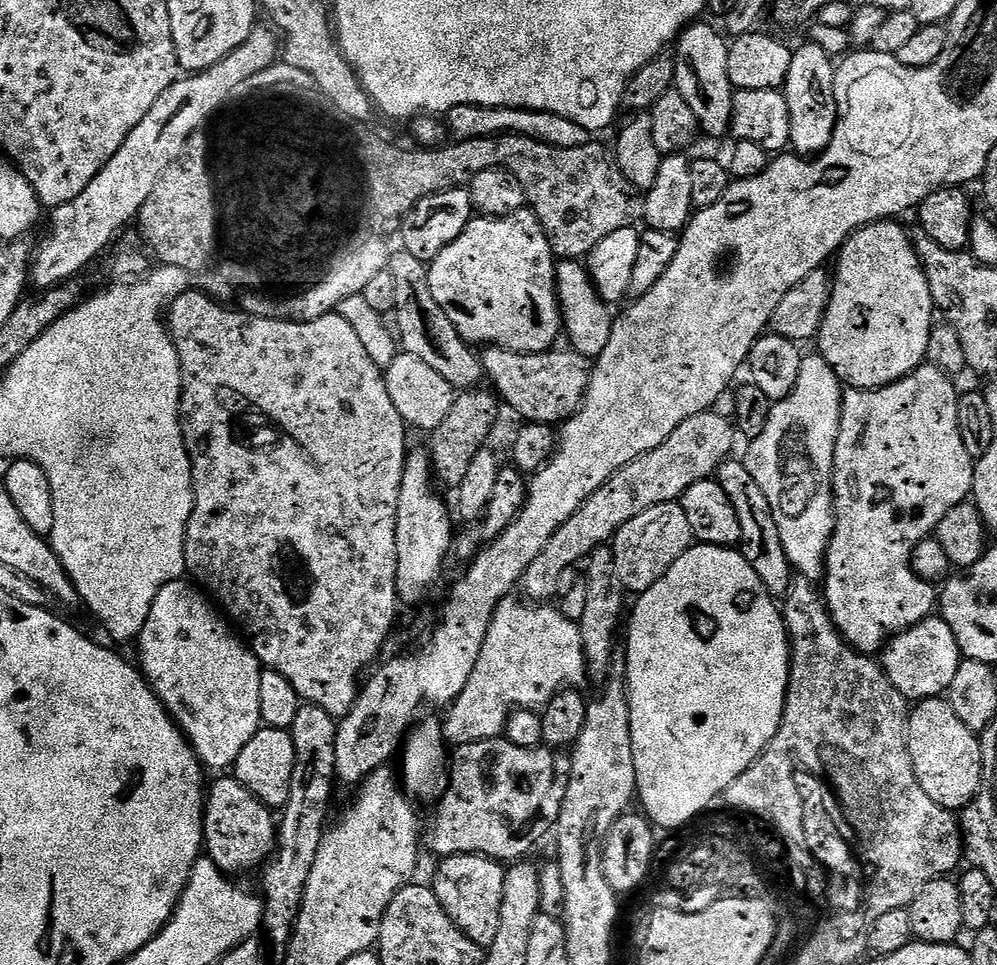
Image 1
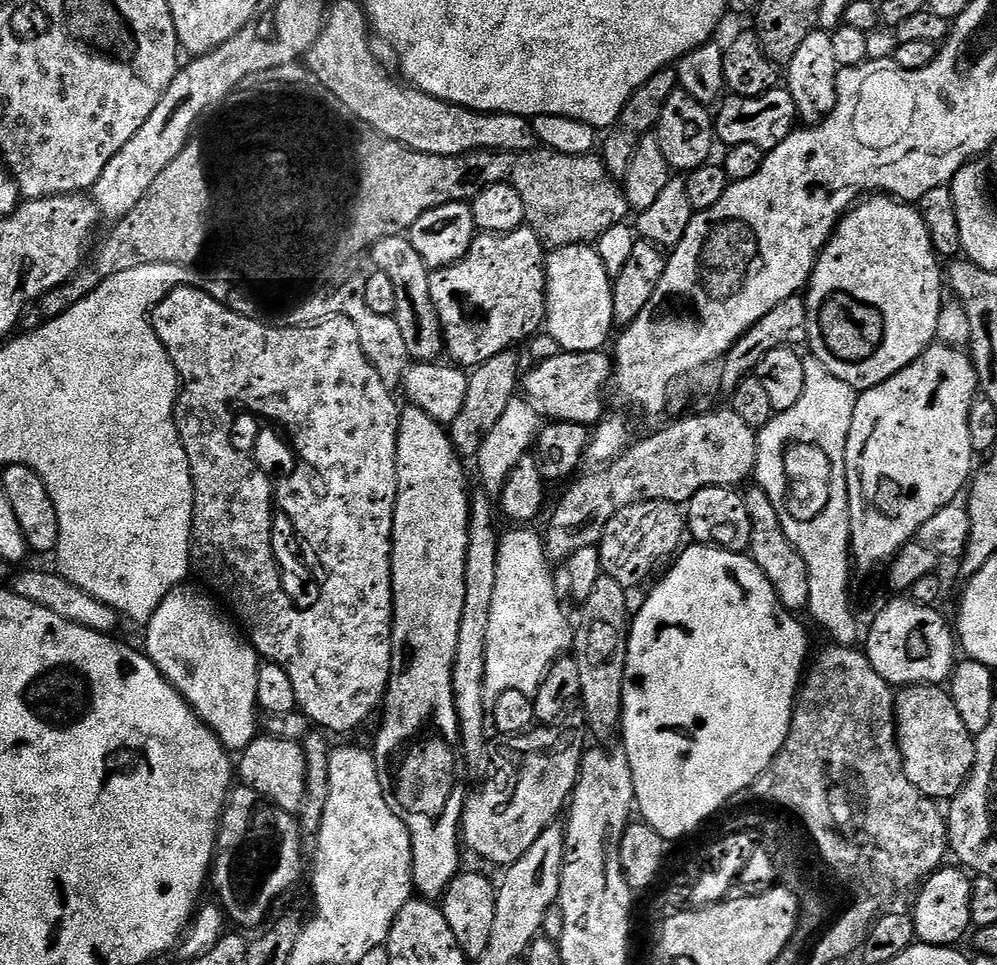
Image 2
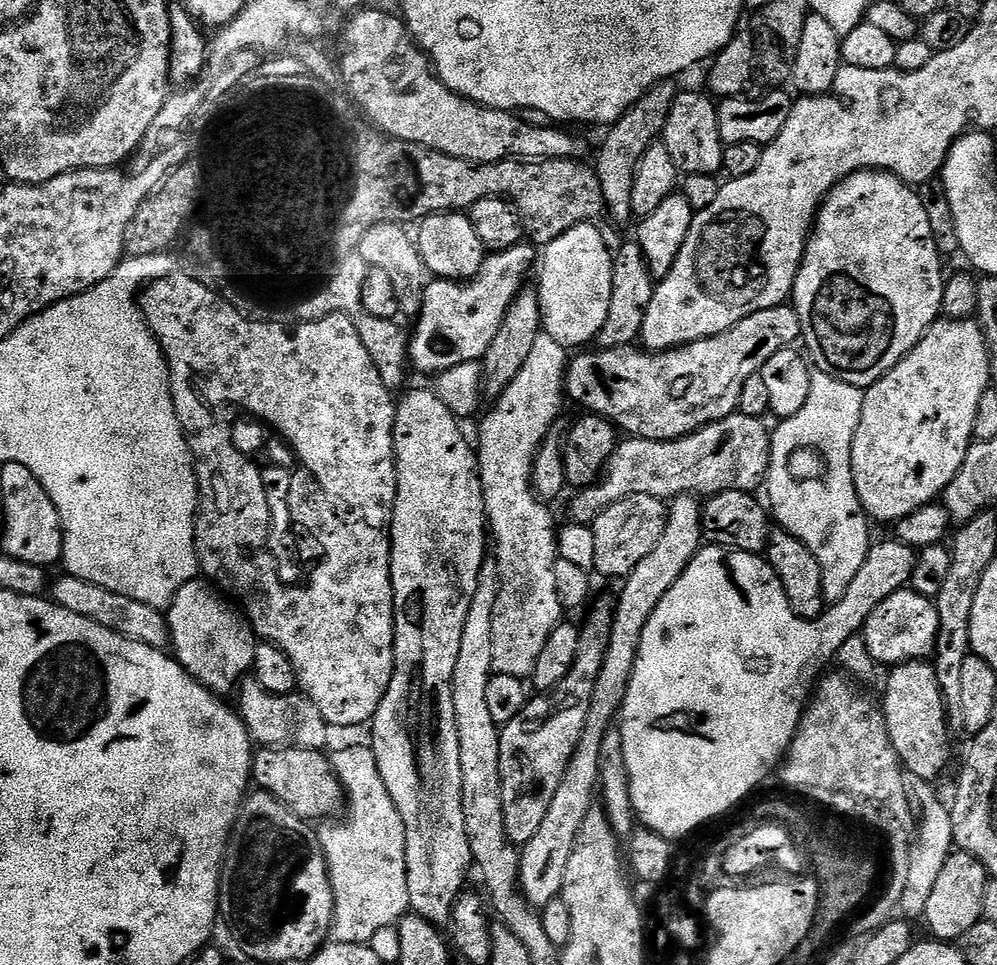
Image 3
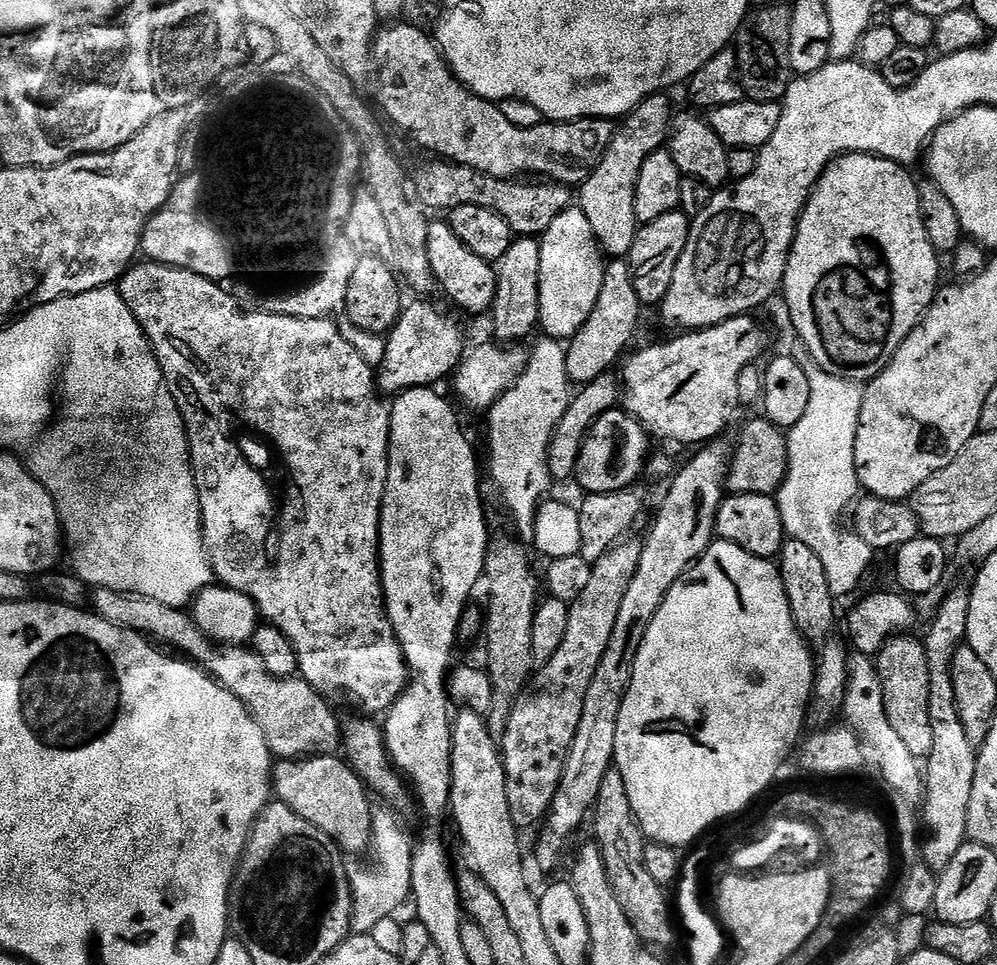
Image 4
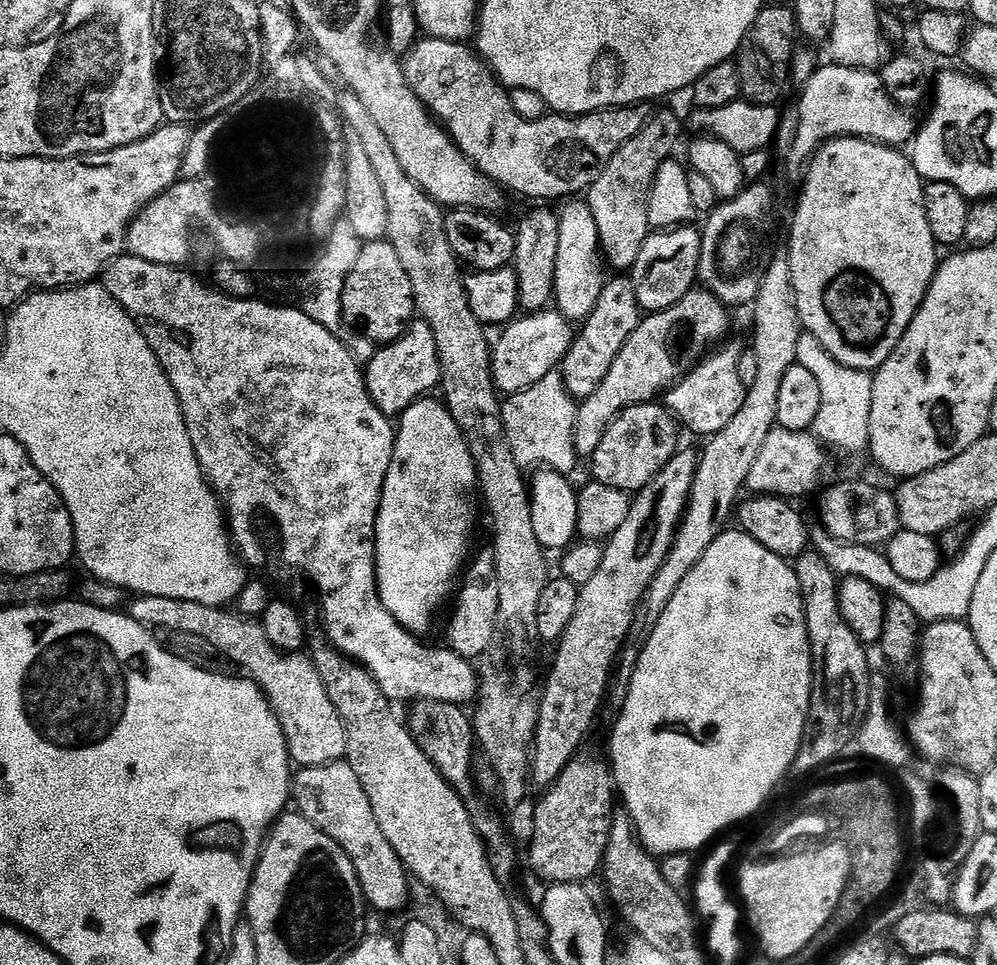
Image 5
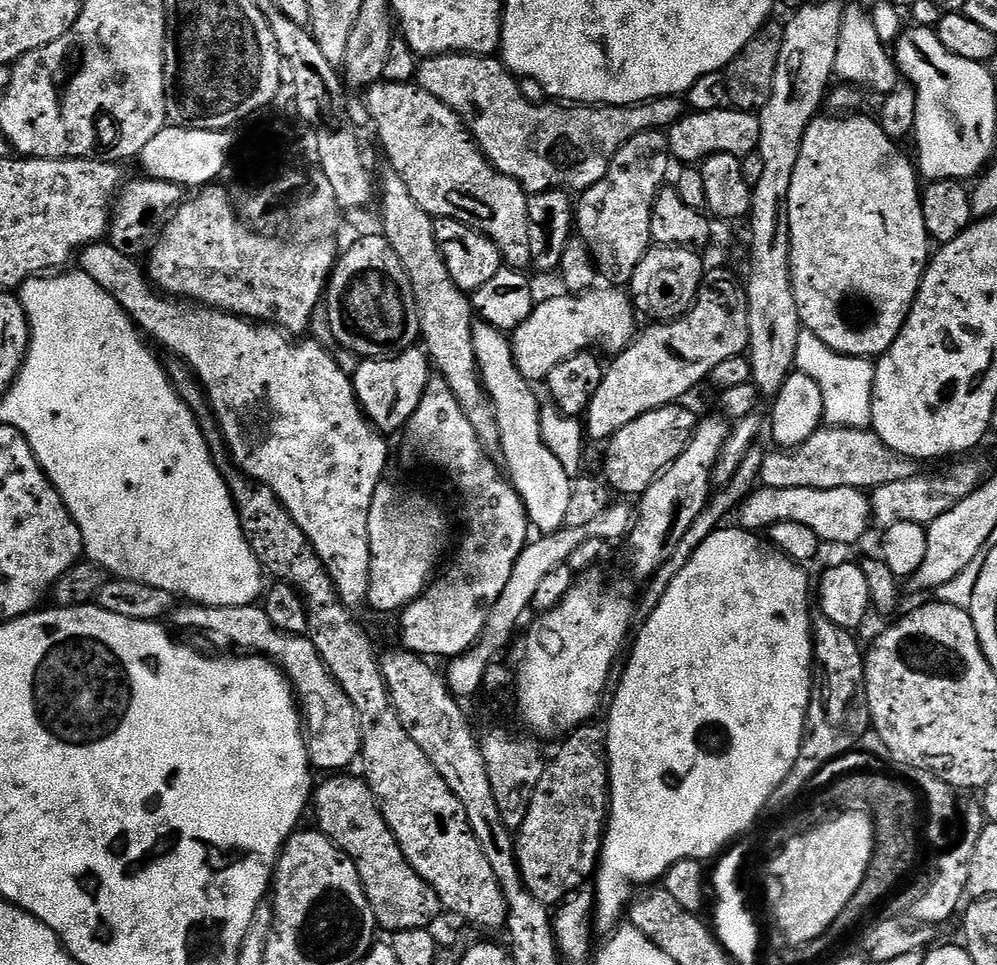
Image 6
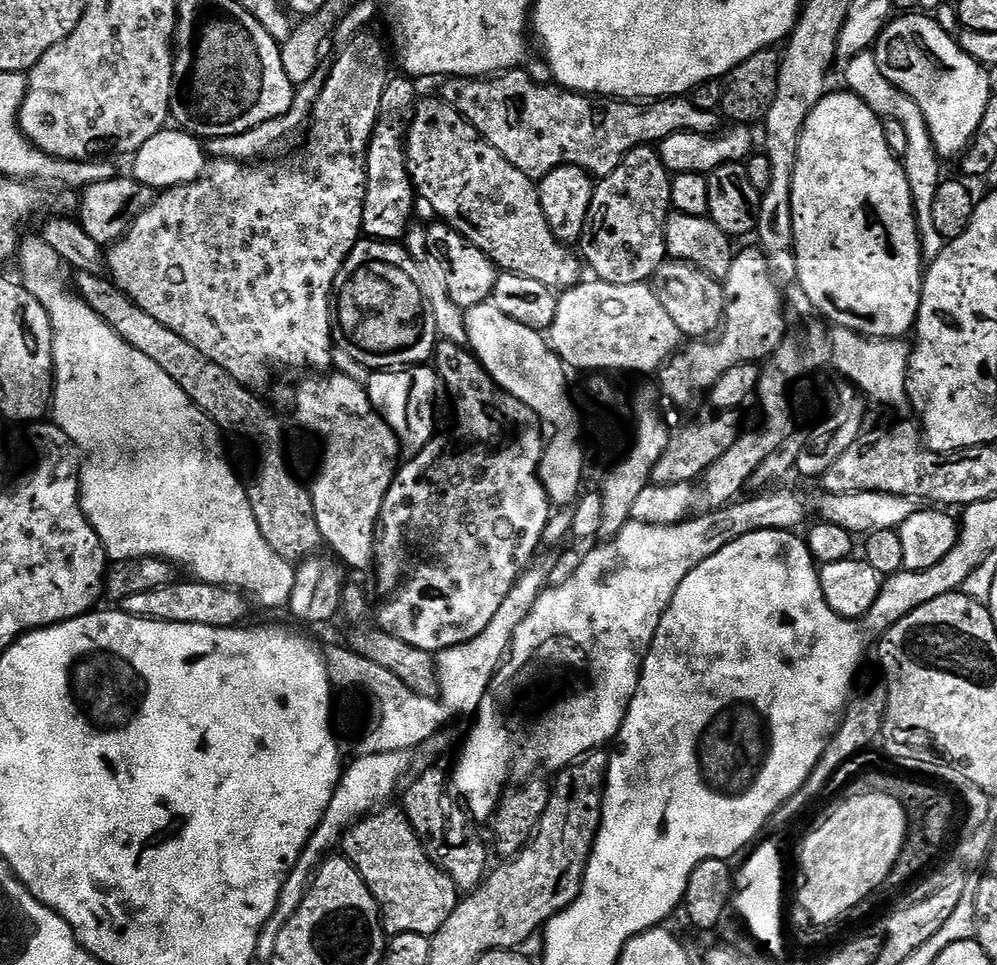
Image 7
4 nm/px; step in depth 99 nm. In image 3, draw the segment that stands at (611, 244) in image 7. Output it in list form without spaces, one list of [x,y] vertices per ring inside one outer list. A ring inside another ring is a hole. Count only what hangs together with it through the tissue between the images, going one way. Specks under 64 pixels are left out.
[[[675,79],[658,82],[650,90],[646,90],[646,94],[642,94],[642,98],[638,98],[634,107],[626,110],[626,114],[621,120],[617,120],[605,131],[608,133],[605,134],[604,141],[600,144],[600,153],[597,154],[596,160],[594,159],[594,167],[598,174],[598,182],[602,186],[602,198],[607,215],[612,215],[617,220],[617,222],[615,221],[617,225],[633,219],[630,194],[634,191],[634,174],[638,170],[638,162],[642,162],[642,154],[646,154],[646,150],[650,150],[650,146],[657,143],[664,135],[666,118],[670,118],[670,106],[674,106],[674,98],[678,91],[676,84]]]

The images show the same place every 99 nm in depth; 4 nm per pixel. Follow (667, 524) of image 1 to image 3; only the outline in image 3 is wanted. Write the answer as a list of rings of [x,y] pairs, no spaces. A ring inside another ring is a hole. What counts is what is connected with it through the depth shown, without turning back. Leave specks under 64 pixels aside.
[[[650,494],[625,496],[623,500],[599,512],[590,526],[594,534],[595,571],[604,576],[627,578],[634,566],[638,566],[638,562],[642,562],[642,558],[646,558],[646,554],[658,546],[658,538],[662,538],[667,517],[668,504]]]

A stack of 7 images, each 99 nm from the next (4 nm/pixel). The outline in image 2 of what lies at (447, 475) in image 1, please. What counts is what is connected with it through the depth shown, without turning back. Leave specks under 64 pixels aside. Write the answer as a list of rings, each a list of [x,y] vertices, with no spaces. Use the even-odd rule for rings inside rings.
[[[505,350],[500,354],[494,354],[494,358],[471,369],[466,386],[466,402],[462,402],[458,418],[454,418],[454,422],[450,425],[452,445],[456,447],[461,457],[476,457],[486,434],[494,430],[498,418],[502,418],[506,406],[510,406],[510,402],[517,395],[518,385],[522,380],[522,367],[520,368],[520,360],[514,353],[515,351]]]

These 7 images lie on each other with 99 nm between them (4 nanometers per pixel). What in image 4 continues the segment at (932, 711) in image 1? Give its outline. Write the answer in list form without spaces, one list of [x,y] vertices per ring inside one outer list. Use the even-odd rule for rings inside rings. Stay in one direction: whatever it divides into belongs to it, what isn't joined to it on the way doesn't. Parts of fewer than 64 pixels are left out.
[[[912,634],[891,636],[882,646],[882,650],[876,653],[874,661],[877,672],[881,676],[886,714],[888,714],[890,725],[894,726],[912,755],[917,758],[926,758],[930,754],[930,746],[934,746],[934,730],[930,730],[930,666],[926,663],[923,639],[916,637],[915,640]]]

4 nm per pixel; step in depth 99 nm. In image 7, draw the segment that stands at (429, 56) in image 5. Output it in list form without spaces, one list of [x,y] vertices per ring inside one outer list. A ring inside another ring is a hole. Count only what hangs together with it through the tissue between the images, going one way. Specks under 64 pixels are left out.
[[[524,70],[502,72],[491,76],[453,76],[443,81],[442,98],[458,114],[462,114],[510,162],[518,166],[522,174],[539,182],[543,176],[550,174],[563,164],[573,164],[591,172],[593,177],[608,176],[620,164],[620,159],[630,150],[655,145],[670,138],[670,134],[679,132],[715,133],[722,121],[719,111],[698,110],[690,98],[684,96],[665,96],[659,100],[637,102],[635,100],[614,100],[599,96],[586,96],[583,92],[570,92],[559,86],[539,85],[529,78]]]

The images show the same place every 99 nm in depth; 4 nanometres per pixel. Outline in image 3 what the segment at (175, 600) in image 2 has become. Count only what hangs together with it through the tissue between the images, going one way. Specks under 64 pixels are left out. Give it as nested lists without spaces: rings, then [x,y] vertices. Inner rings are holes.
[[[204,578],[186,582],[186,586],[174,594],[166,609],[166,636],[177,663],[201,686],[217,694],[237,691],[240,681],[251,669],[258,643],[247,619]]]

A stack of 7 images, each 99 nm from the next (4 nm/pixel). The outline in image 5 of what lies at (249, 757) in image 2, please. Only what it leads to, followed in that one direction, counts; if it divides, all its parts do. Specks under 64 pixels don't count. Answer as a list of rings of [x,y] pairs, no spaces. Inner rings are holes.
[[[344,758],[337,764],[320,763],[324,762],[313,762],[295,773],[291,794],[295,811],[342,846],[358,874],[364,899],[373,909],[402,911],[408,904],[410,873],[398,858],[394,846],[386,842],[386,834],[382,834],[382,826],[378,826],[378,818],[374,818],[370,798],[366,798],[366,790],[362,790],[362,782],[358,782],[358,774],[354,774]]]

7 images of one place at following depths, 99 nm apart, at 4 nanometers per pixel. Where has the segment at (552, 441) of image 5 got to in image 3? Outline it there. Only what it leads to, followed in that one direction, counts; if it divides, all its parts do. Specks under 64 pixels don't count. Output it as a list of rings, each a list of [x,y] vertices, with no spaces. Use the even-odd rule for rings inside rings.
[[[542,334],[534,341],[534,347],[522,370],[518,370],[518,378],[506,386],[502,395],[495,397],[488,417],[480,424],[480,444],[478,443],[478,459],[480,462],[480,481],[484,495],[484,514],[486,528],[490,540],[496,543],[494,559],[500,571],[500,593],[494,606],[494,662],[493,673],[501,672],[521,678],[531,677],[534,666],[538,662],[538,654],[542,654],[542,646],[546,646],[546,638],[557,628],[565,615],[558,602],[557,587],[554,586],[554,564],[558,557],[556,537],[558,523],[552,517],[547,503],[532,491],[532,463],[541,442],[551,430],[553,424],[561,419],[560,407],[566,404],[564,390],[564,373],[568,371],[570,359],[569,349],[554,342],[554,339]]]

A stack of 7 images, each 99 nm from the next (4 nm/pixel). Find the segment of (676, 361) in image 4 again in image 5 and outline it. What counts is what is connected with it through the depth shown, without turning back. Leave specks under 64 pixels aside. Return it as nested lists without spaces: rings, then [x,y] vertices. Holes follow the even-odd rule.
[[[727,344],[717,347],[711,354],[703,357],[691,372],[686,373],[666,393],[667,410],[685,429],[688,427],[690,431],[704,436],[703,438],[711,438],[721,432],[726,422],[730,422],[730,418],[734,418],[734,414],[742,410],[746,391],[738,378],[738,362],[742,348],[741,345]]]

